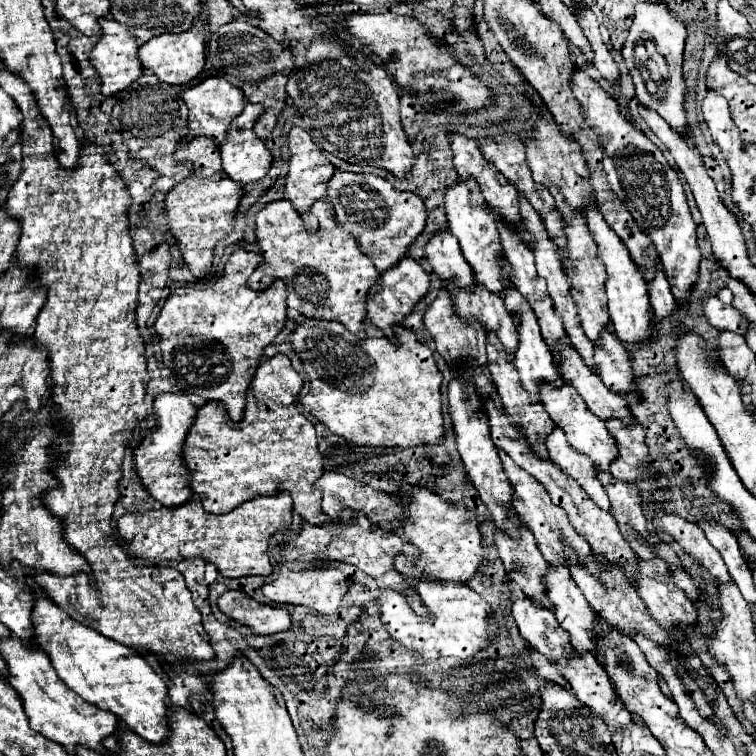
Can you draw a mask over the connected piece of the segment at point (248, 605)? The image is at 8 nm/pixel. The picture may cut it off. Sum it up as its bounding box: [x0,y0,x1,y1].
[218,590,290,634]

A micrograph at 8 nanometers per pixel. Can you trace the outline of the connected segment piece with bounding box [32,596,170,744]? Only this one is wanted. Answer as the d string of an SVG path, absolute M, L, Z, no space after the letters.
M38 596L32 610L34 636L48 652L58 676L86 702L116 714L140 738L162 744L170 736L168 728L168 688L162 676L136 650L102 636L100 632L72 620L48 596Z

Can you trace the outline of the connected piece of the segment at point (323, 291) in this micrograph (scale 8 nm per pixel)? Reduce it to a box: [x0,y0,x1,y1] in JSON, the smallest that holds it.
[248,200,380,336]

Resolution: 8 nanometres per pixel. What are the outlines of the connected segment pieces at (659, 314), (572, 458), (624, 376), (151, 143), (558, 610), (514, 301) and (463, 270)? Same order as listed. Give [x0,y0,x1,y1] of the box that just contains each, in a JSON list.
[[648,268,676,320],[548,426,610,510],[594,328,634,392],[110,74,190,182],[544,564,596,654],[502,276,562,400],[424,232,472,288]]

